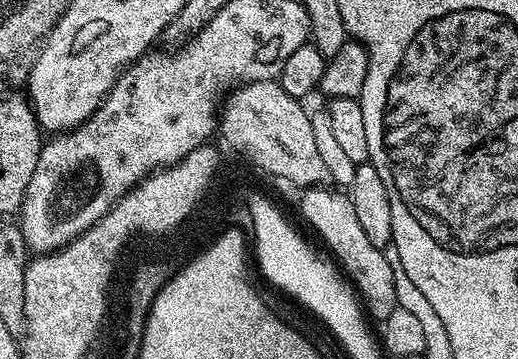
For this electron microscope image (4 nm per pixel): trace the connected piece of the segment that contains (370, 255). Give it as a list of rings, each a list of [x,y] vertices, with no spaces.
[[[309,186],[302,191],[305,193],[301,196],[301,212],[305,215],[306,222],[321,235],[322,242],[337,255],[336,263],[340,265],[344,275],[351,281],[364,311],[370,317],[373,315],[377,322],[384,322],[398,307],[391,262],[387,262],[384,251],[376,248],[368,240],[363,226],[359,226],[359,218],[355,218],[355,206],[352,199],[346,193],[344,196],[341,193],[344,191],[338,190],[336,187],[321,187]]]

